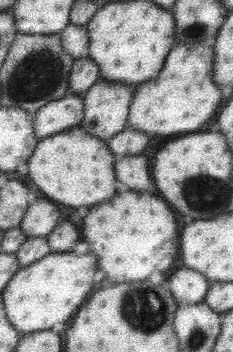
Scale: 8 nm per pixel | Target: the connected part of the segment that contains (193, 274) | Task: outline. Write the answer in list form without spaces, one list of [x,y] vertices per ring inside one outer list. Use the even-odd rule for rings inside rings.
[[[191,268],[176,270],[174,274],[167,276],[164,282],[177,302],[188,305],[202,303],[213,283]]]

